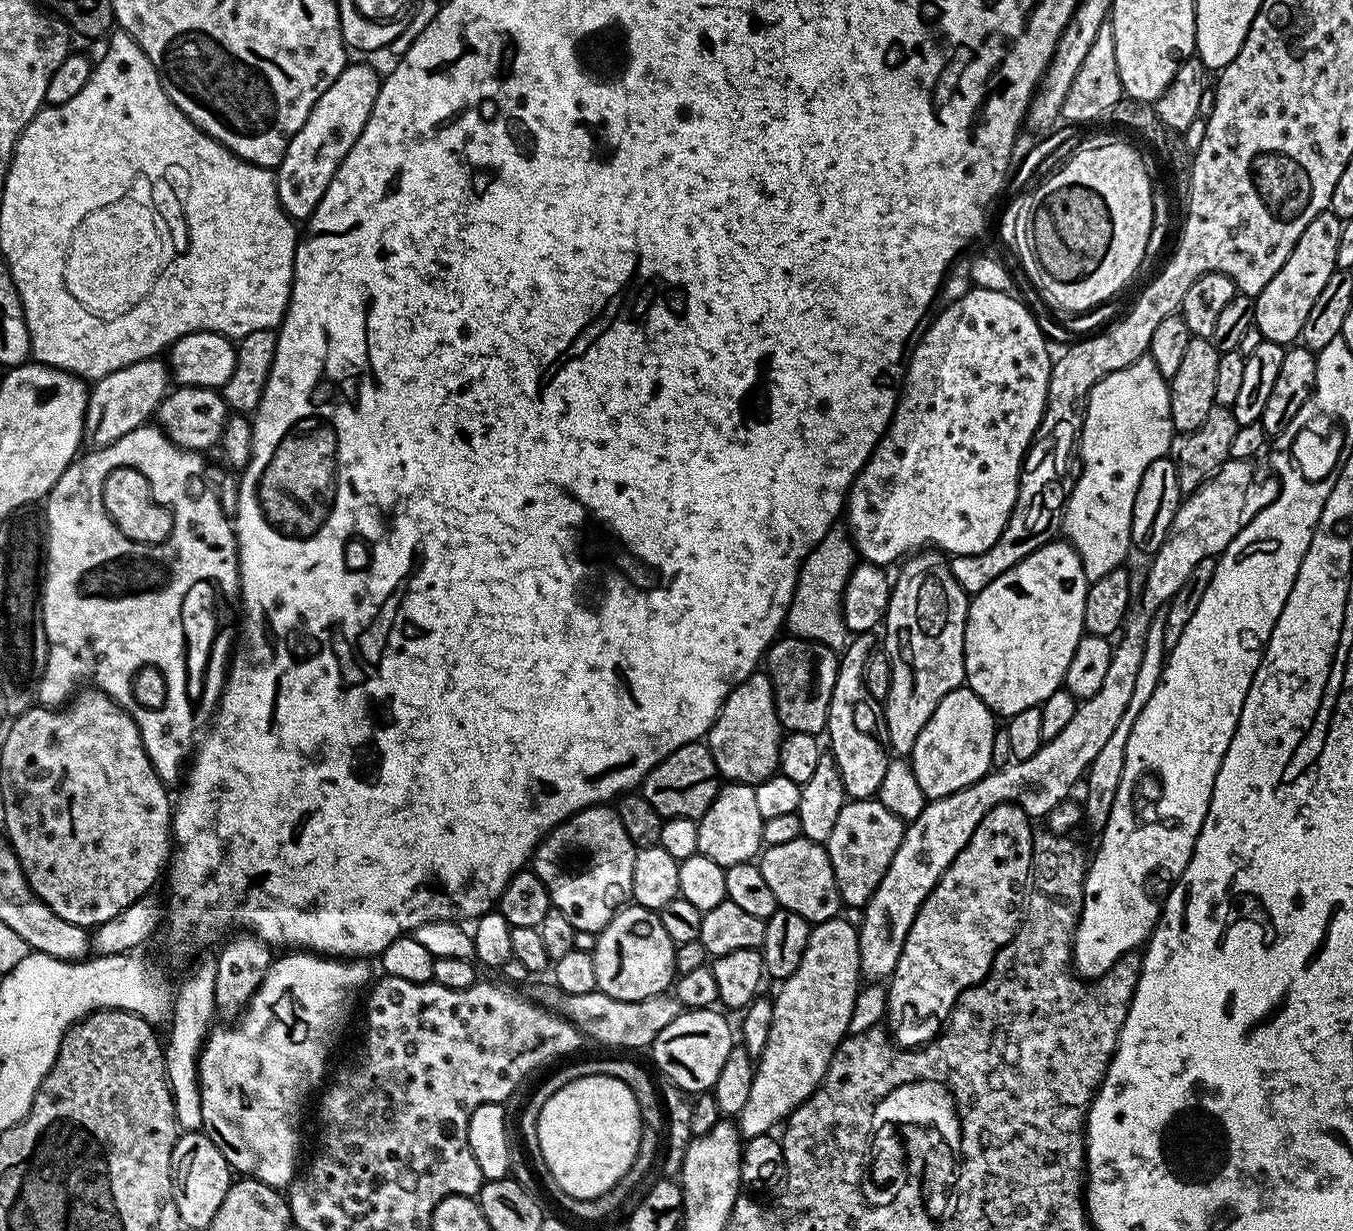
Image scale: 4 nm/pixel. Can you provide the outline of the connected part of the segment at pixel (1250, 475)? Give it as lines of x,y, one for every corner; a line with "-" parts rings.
1228,459
1212,476
1198,486
1198,490
1187,493
1181,499
1180,508
1170,522
1166,542
1151,557
1152,565
1148,568
1148,577
1144,580
1144,608
1148,612
1159,613
1174,594
1178,586
1190,578
1190,570
1202,562
1202,558
1219,558
1242,534
1242,530
1270,502
1274,502
1280,493
1279,479
1256,480
1253,465
1247,460

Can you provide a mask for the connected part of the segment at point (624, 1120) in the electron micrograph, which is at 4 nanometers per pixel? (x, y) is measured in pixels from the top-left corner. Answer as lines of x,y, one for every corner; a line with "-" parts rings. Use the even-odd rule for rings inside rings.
612,1076
579,1077
552,1094
537,1116
537,1149
544,1159
552,1184
579,1200
593,1200
617,1187
636,1163
642,1143
640,1131
646,1128
639,1112
639,1102
625,1081

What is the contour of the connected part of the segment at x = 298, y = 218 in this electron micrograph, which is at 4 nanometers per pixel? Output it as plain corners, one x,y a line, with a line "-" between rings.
345,63
342,74
338,74
338,78
334,78
332,85
320,95
318,102
310,110
304,125
288,141
286,154
282,158
279,168
275,169
274,175
280,205
283,206
284,213
293,222
307,222
314,214
316,207
322,202
322,194
326,194
338,166
344,161
346,154
350,154
350,146
354,146
354,142
358,142
358,134
362,134
362,130
370,118
370,110
374,110
374,102
380,93
381,83
381,73
376,73
370,65

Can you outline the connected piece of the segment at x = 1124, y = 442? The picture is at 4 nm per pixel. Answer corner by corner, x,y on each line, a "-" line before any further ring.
1150,358
1134,361
1130,366
1110,374
1097,382
1088,394
1088,406
1084,410
1084,428
1078,441
1078,460
1084,463
1079,469
1076,485
1062,513
1062,532
1067,543
1080,555
1080,561
1089,581
1110,574
1110,570
1125,563
1132,547
1132,511
1138,494
1138,482
1146,474
1150,462
1158,462
1168,456
1174,429
1170,414
1169,381
1154,366

